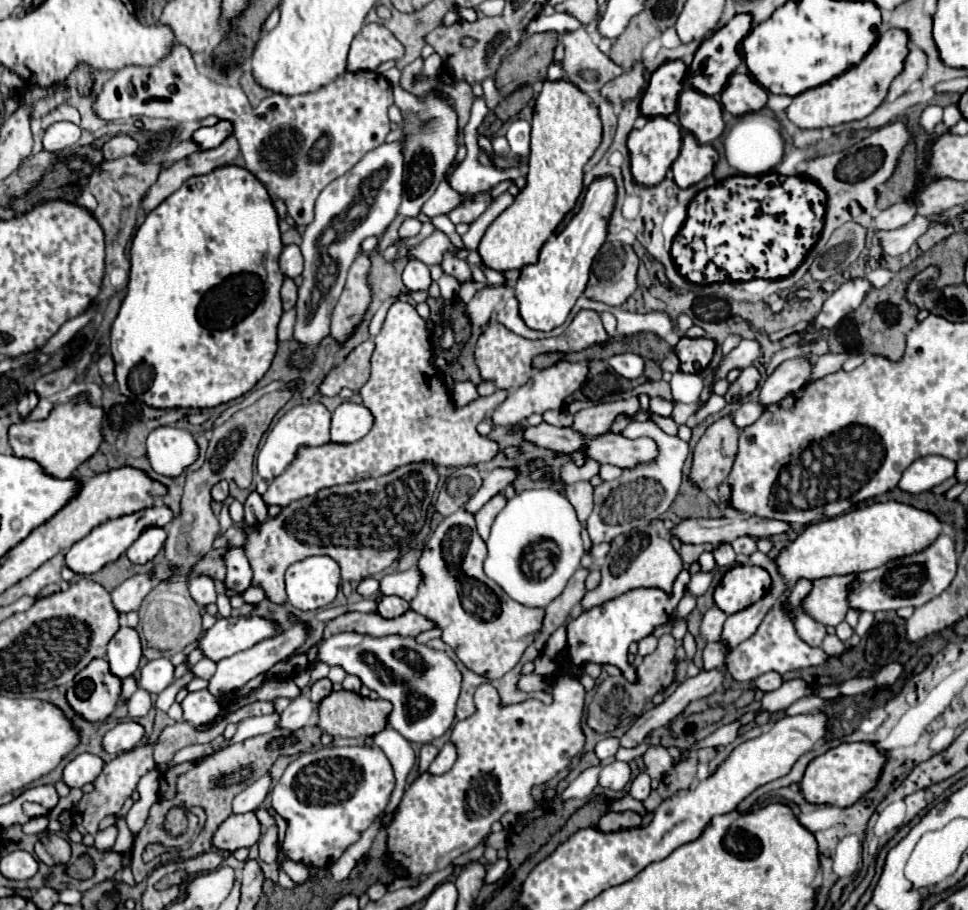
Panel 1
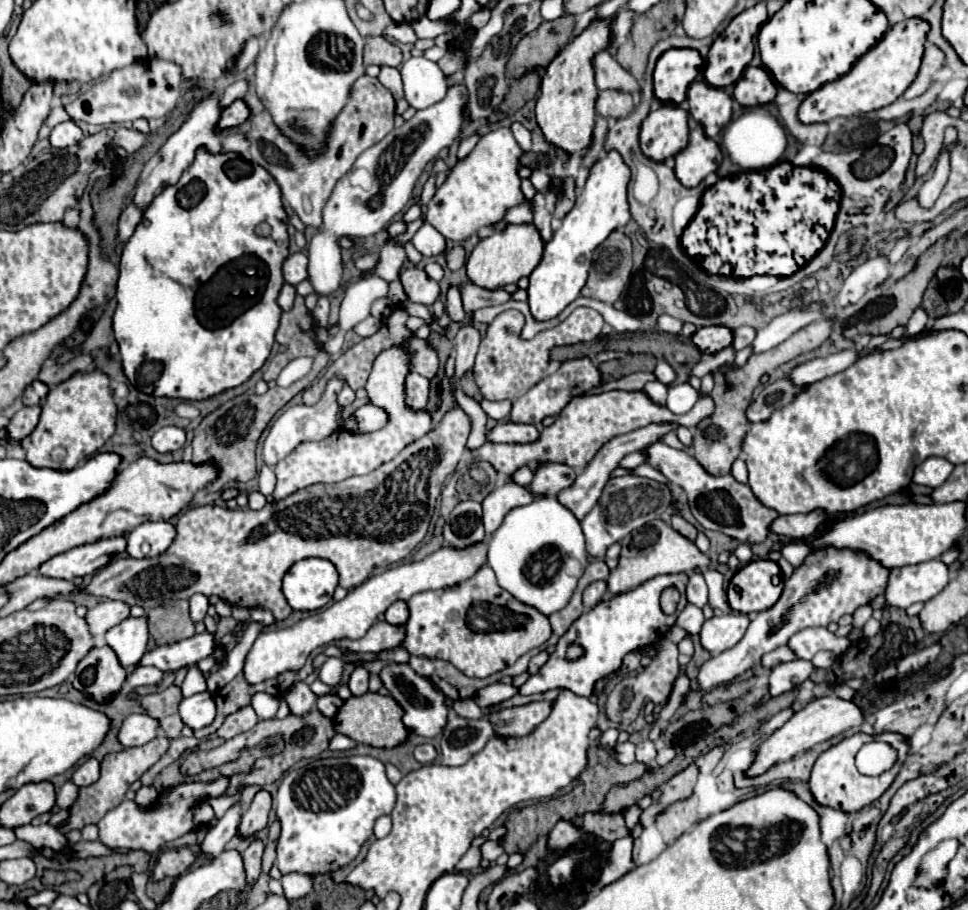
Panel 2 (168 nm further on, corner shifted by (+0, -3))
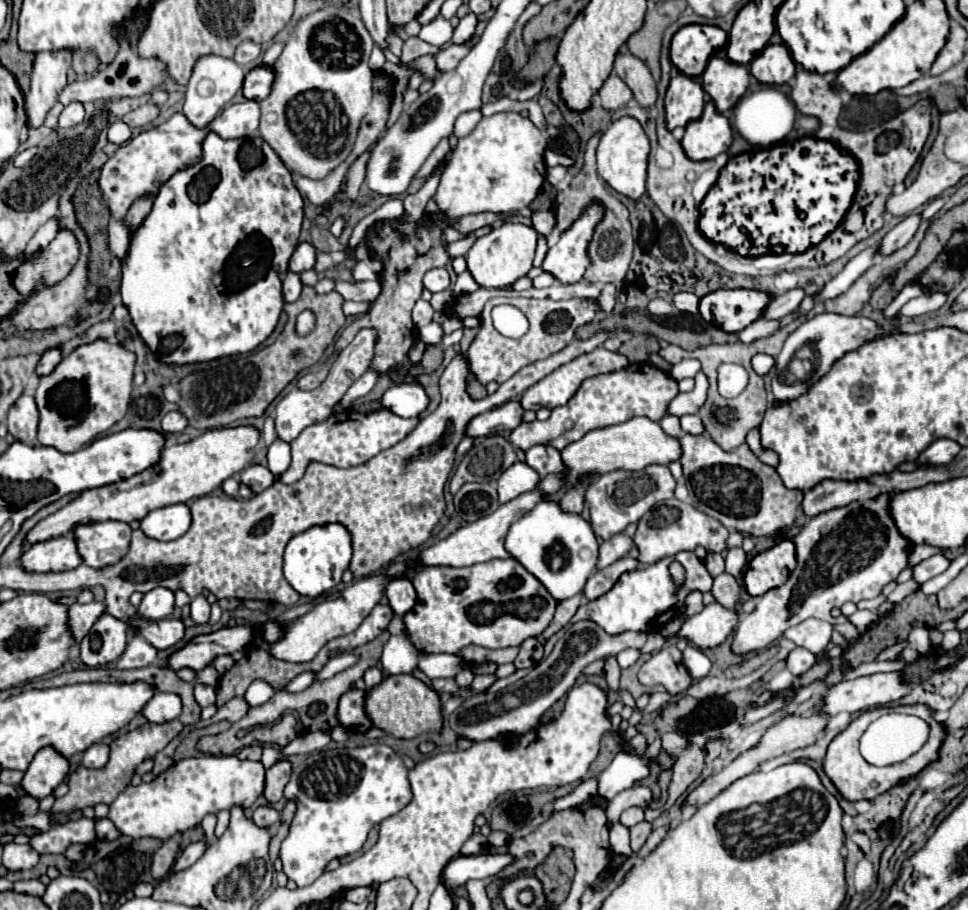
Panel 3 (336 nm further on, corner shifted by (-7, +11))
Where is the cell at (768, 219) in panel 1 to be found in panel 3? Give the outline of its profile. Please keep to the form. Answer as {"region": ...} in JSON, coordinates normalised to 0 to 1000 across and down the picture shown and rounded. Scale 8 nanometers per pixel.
{"region":[[[829,151],[795,164],[764,168],[748,181],[738,205],[723,223],[721,247],[731,265],[748,269],[769,282],[783,282],[800,276],[831,278],[868,247],[870,238],[880,225],[884,199],[884,175],[878,168],[872,168],[866,159],[841,151]]]}

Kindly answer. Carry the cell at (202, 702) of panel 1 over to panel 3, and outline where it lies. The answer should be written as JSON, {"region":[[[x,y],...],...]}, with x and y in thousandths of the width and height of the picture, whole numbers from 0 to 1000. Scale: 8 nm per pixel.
{"region":[[[200,753],[200,766],[207,777],[215,777],[223,773],[223,759],[215,753]]]}

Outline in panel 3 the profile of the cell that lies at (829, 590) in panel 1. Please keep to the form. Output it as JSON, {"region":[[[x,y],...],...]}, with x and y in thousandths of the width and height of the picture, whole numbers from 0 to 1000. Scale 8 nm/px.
{"region":[[[919,544],[890,553],[882,551],[837,570],[818,592],[822,599],[822,625],[810,643],[783,656],[781,669],[764,680],[756,702],[756,718],[771,720],[793,713],[814,689],[837,678],[857,682],[857,669],[870,667],[874,660],[886,663],[909,654],[911,645],[924,638],[938,621],[940,610],[940,597],[928,586],[917,564],[917,551]]]}

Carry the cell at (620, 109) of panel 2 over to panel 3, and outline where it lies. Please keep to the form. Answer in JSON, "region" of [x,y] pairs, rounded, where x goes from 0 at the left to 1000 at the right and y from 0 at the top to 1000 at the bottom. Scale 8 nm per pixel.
{"region":[[[632,80],[632,82],[624,89],[624,93],[620,96],[618,107],[620,107],[624,120],[636,122],[636,120],[649,115],[649,111],[653,109],[653,102],[651,102],[651,96],[649,96],[638,82]]]}

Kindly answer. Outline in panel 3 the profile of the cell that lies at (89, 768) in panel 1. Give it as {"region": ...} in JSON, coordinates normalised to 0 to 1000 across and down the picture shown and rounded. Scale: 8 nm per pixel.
{"region":[[[99,816],[95,819],[93,823],[87,825],[87,832],[85,832],[85,841],[91,843],[91,845],[103,845],[112,838],[112,819],[105,819],[105,816]]]}

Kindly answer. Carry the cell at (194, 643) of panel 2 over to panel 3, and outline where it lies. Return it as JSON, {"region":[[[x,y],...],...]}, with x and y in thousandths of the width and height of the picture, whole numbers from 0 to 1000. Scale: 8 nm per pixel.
{"region":[[[136,678],[136,687],[145,689],[145,698],[159,709],[163,715],[178,713],[184,709],[192,698],[192,687],[186,680],[165,680],[165,682],[147,682],[143,678]]]}

